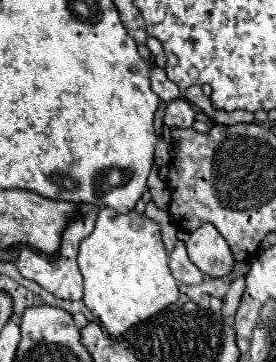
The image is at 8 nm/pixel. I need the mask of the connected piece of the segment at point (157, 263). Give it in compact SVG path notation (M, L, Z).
M102 208L98 212L94 232L80 244L78 266L84 276L84 304L100 320L110 336L124 334L130 326L150 318L152 314L178 300L178 284L168 268L168 254L162 244L160 226L144 214L130 212L114 216L112 208Z

